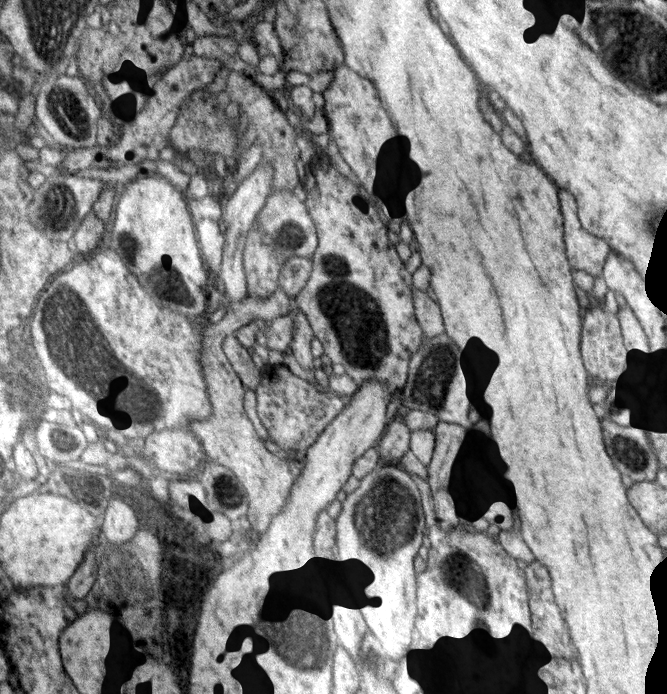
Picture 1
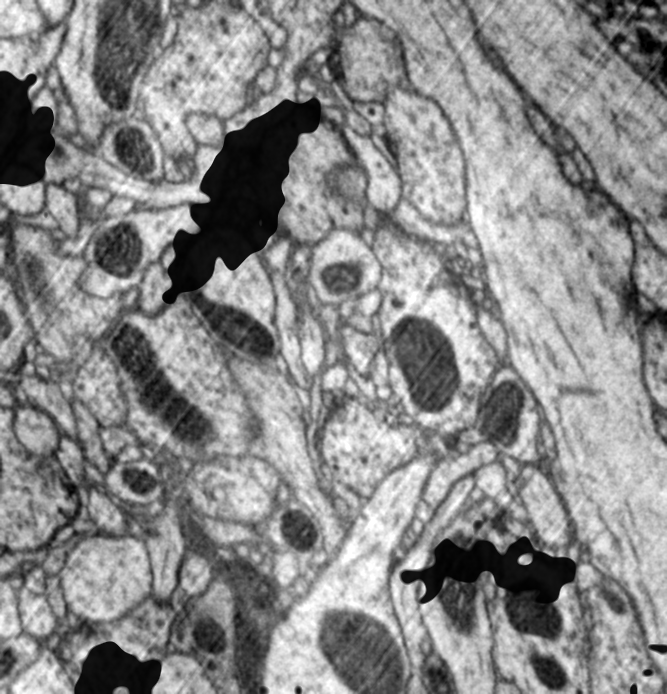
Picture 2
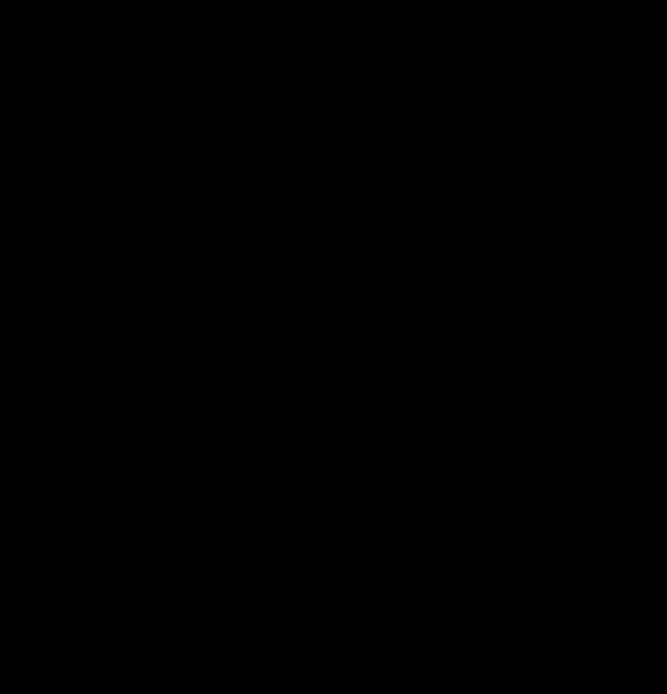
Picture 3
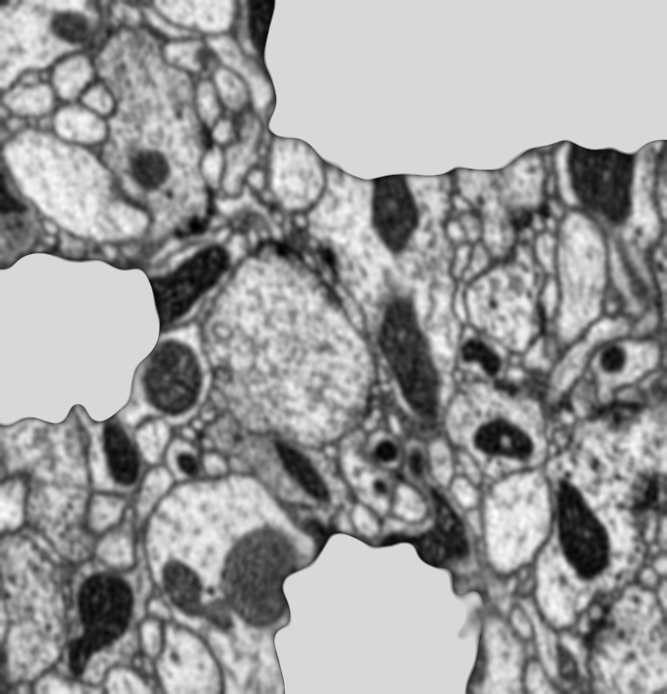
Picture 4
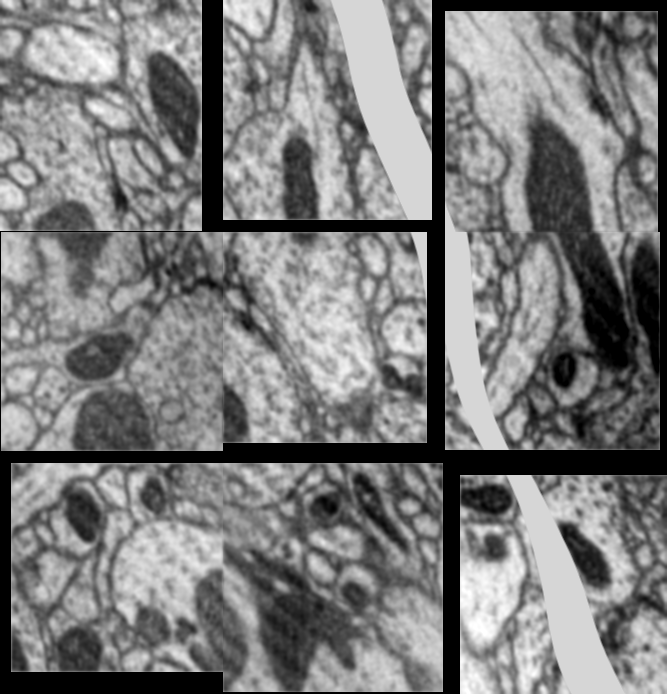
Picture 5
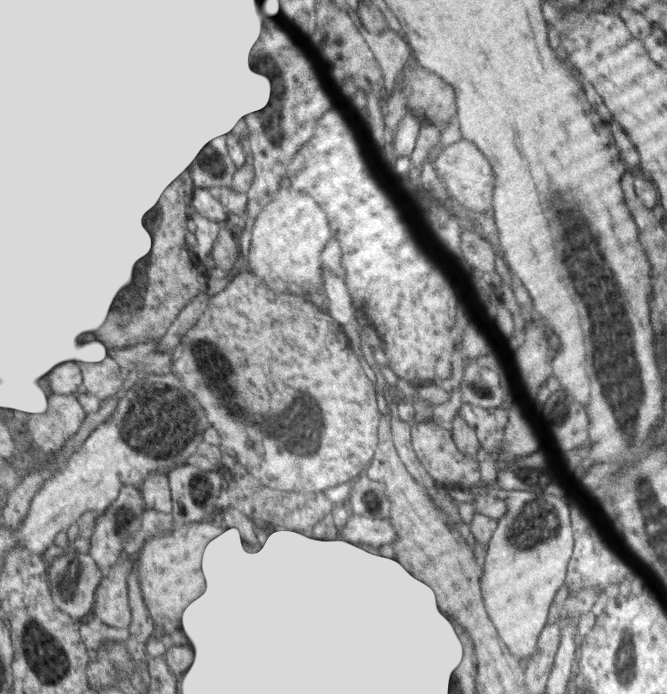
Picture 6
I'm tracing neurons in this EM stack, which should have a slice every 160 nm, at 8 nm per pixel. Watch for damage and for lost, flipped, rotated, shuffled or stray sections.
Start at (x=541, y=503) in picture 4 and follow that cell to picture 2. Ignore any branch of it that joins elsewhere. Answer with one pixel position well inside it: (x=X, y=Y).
(x=452, y=600)

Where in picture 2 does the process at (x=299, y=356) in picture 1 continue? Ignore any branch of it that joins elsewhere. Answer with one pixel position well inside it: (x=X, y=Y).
(x=362, y=348)

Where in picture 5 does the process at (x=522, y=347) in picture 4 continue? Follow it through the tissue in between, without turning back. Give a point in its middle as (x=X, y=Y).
(x=422, y=330)

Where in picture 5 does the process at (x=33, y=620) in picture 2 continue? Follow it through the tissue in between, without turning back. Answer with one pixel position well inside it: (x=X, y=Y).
(x=80, y=599)

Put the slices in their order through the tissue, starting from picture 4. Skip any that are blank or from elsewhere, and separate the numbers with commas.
4, 5, 6, 1, 2

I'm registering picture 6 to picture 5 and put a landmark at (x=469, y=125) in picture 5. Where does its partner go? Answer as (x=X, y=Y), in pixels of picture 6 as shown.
(x=474, y=143)

